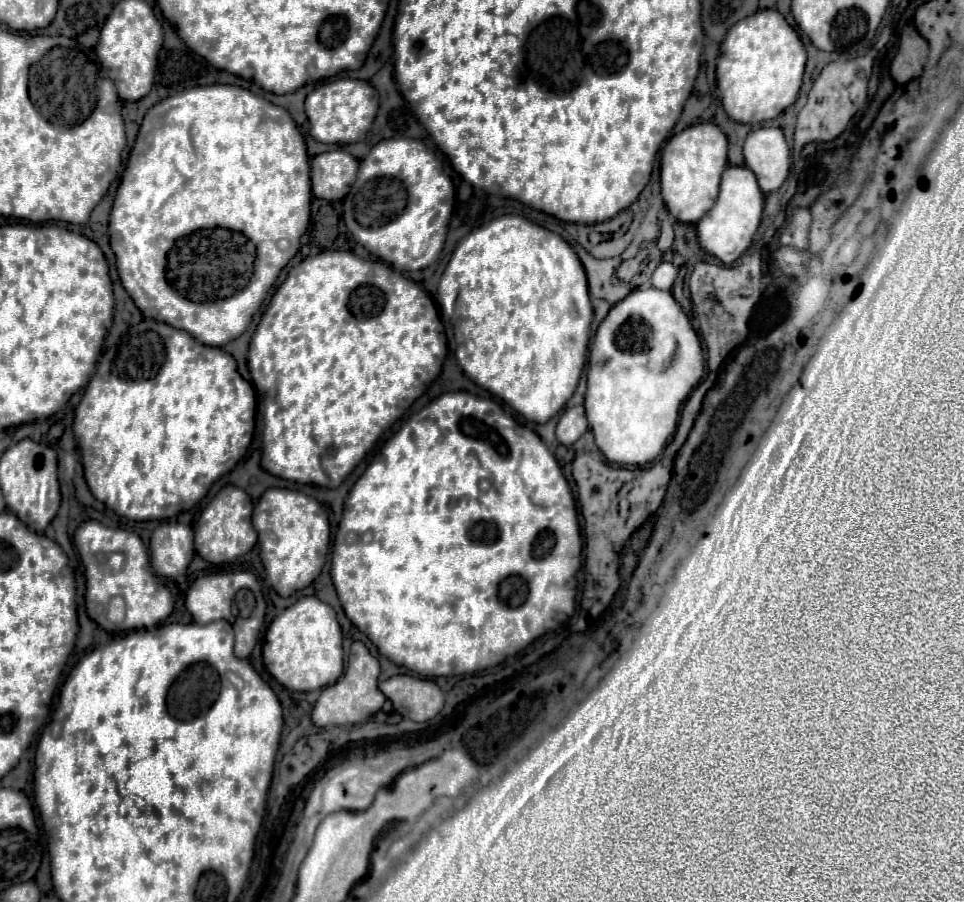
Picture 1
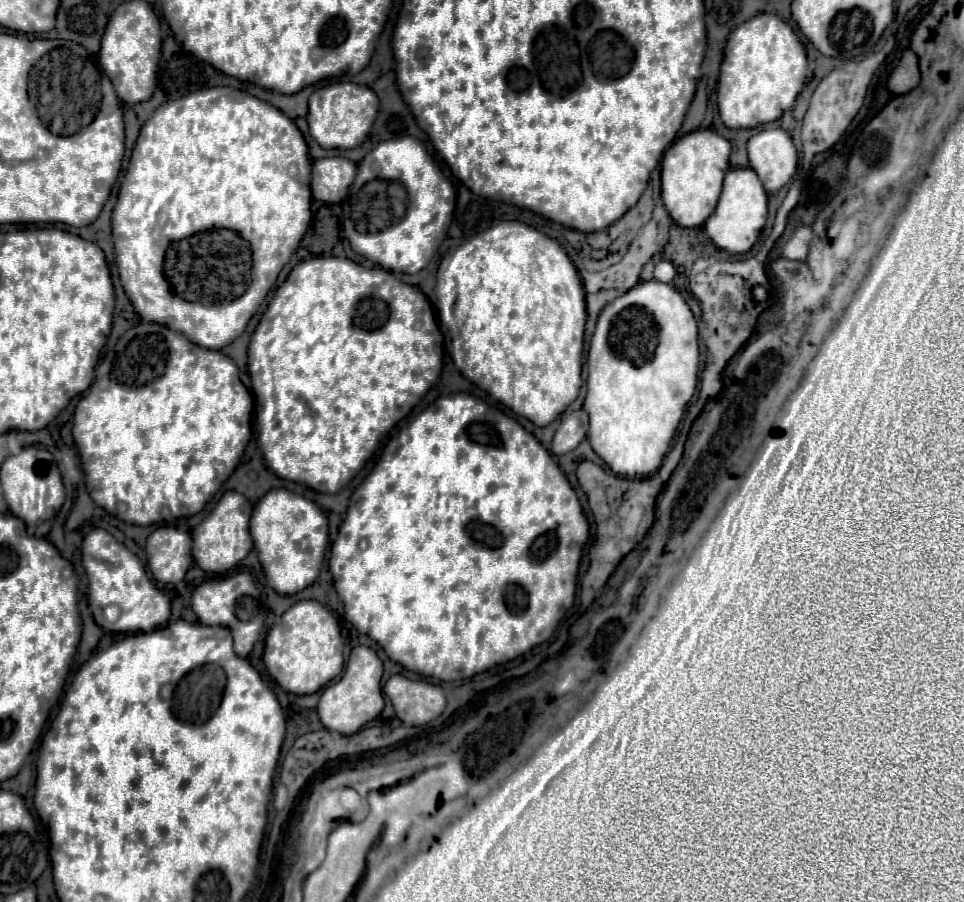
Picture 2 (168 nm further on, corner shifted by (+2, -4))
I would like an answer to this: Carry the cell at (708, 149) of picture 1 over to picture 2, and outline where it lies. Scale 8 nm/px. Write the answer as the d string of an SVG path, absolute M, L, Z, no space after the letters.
M695 130L675 140L661 160L661 198L669 216L683 228L695 228L705 224L715 210L723 176L729 170L731 144L713 130Z

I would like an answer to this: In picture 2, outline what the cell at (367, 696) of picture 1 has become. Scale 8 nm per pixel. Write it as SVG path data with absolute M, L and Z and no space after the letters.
M357 646L351 650L345 674L331 686L327 686L319 698L317 714L321 724L327 730L335 730L339 734L355 734L367 722L377 718L383 710L383 694L381 694L381 676L383 664L377 658L377 652L369 646Z

